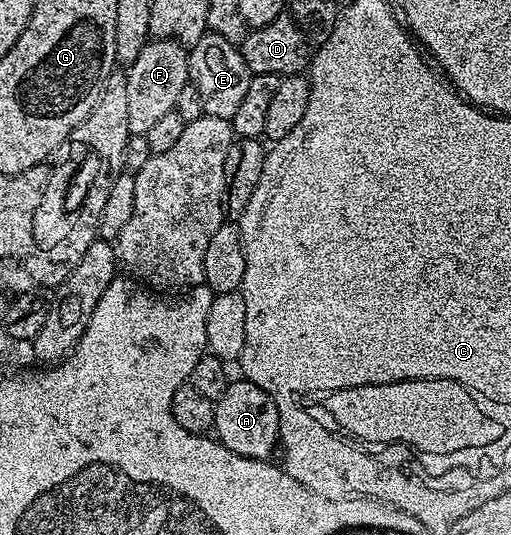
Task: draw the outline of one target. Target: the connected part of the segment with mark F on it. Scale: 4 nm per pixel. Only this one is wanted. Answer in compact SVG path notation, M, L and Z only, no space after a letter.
M154 38L146 43L140 50L136 62L129 64L126 72L130 133L144 136L163 114L174 111L176 98L180 98L180 90L184 90L189 78L190 58L183 45L169 38Z

